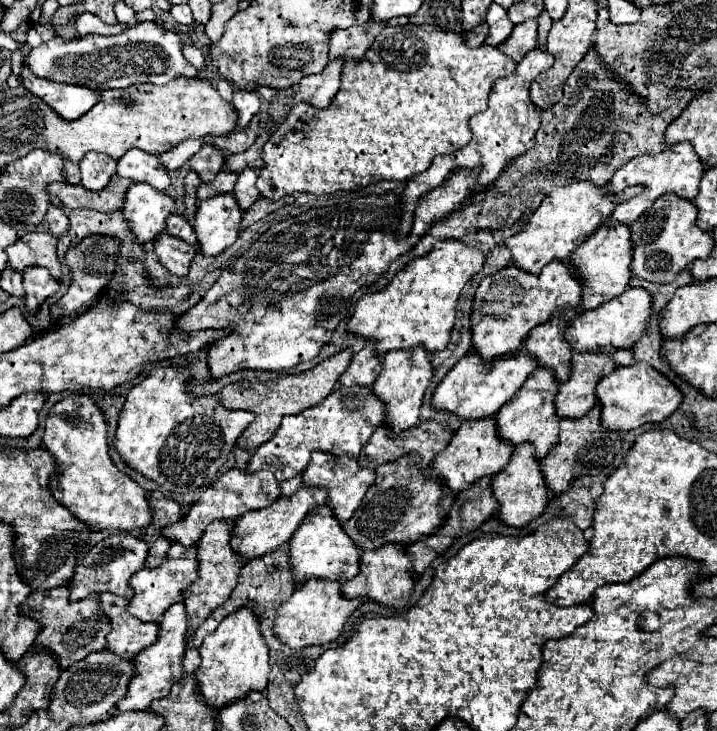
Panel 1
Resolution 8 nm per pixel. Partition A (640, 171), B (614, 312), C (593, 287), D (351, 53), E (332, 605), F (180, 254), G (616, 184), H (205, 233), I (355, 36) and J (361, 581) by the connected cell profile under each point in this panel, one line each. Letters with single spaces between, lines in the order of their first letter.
A G
B
C
D I
E
F
H
J

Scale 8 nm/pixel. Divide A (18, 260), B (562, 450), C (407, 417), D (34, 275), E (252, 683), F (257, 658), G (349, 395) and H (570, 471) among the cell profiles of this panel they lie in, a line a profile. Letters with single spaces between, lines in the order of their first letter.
A
B H
C
D
E F
G

